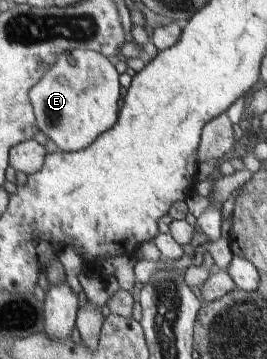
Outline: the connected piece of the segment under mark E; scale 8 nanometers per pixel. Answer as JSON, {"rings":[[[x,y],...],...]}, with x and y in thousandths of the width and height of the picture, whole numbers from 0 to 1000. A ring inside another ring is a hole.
{"rings":[[[273,136],[232,150],[210,178],[176,192],[172,212],[116,248],[112,276],[169,379],[228,421],[300,421],[442,345],[446,284],[468,253],[453,251],[427,167],[345,139]]]}

